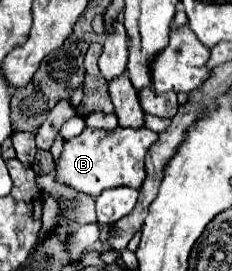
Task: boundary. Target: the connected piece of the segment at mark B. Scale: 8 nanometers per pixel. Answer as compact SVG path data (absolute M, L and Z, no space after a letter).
M85 128L79 136L65 140L63 152L55 162L55 180L93 198L107 188L139 188L145 178L145 154L155 140L157 134L147 128L117 128L113 132Z

